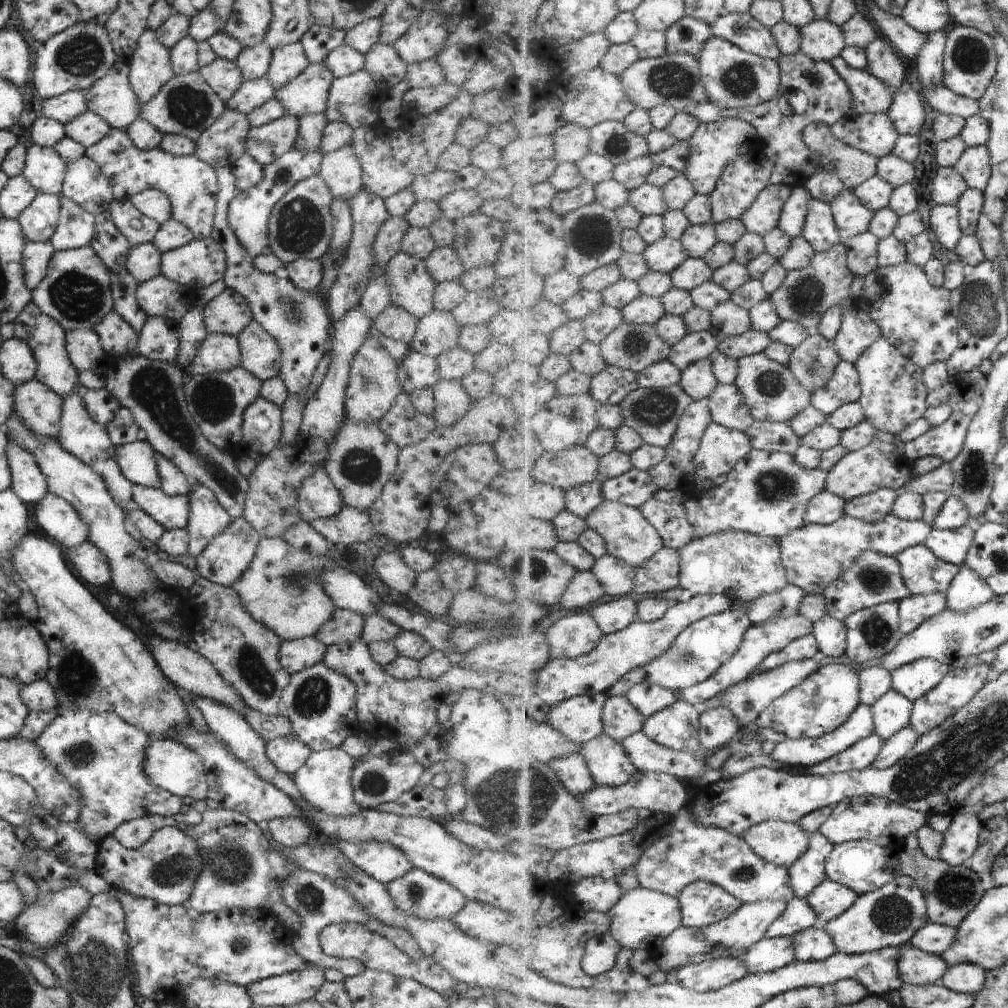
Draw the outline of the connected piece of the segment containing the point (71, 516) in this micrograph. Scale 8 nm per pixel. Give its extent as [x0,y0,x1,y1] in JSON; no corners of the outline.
[36,492,90,549]

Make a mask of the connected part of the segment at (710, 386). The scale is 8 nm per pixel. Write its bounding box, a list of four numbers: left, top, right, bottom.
[681,354,721,401]

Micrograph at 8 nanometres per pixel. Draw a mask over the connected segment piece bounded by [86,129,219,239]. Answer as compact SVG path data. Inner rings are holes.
M111 129L102 142L86 150L86 156L98 166L101 174L106 176L114 199L129 200L144 190L157 189L170 198L172 219L184 224L191 231L193 239L209 238L214 230L214 214L216 210L219 185L214 169L201 162L195 155L173 156L160 148L139 150L130 141L124 129Z

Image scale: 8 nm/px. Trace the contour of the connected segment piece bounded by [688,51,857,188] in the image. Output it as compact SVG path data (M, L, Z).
M801 51L797 54L783 54L780 58L782 66L782 86L778 96L770 102L759 106L728 108L725 105L706 104L694 106L688 113L693 113L703 124L716 124L726 118L746 120L756 126L758 138L762 143L762 152L774 162L774 174L770 186L782 184L792 188L804 187L808 180L822 171L824 158L814 152L806 142L805 129L811 122L837 124L846 116L854 114L857 99L854 90L840 75L833 62L820 61Z

